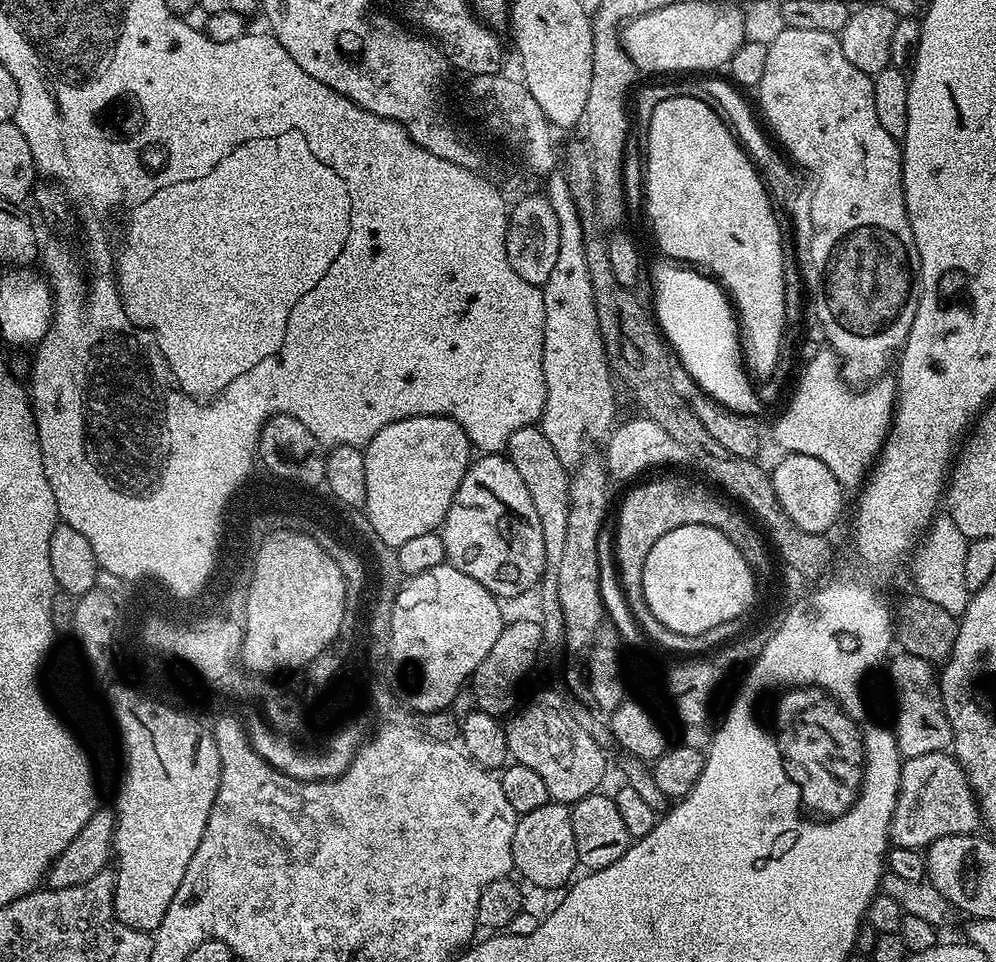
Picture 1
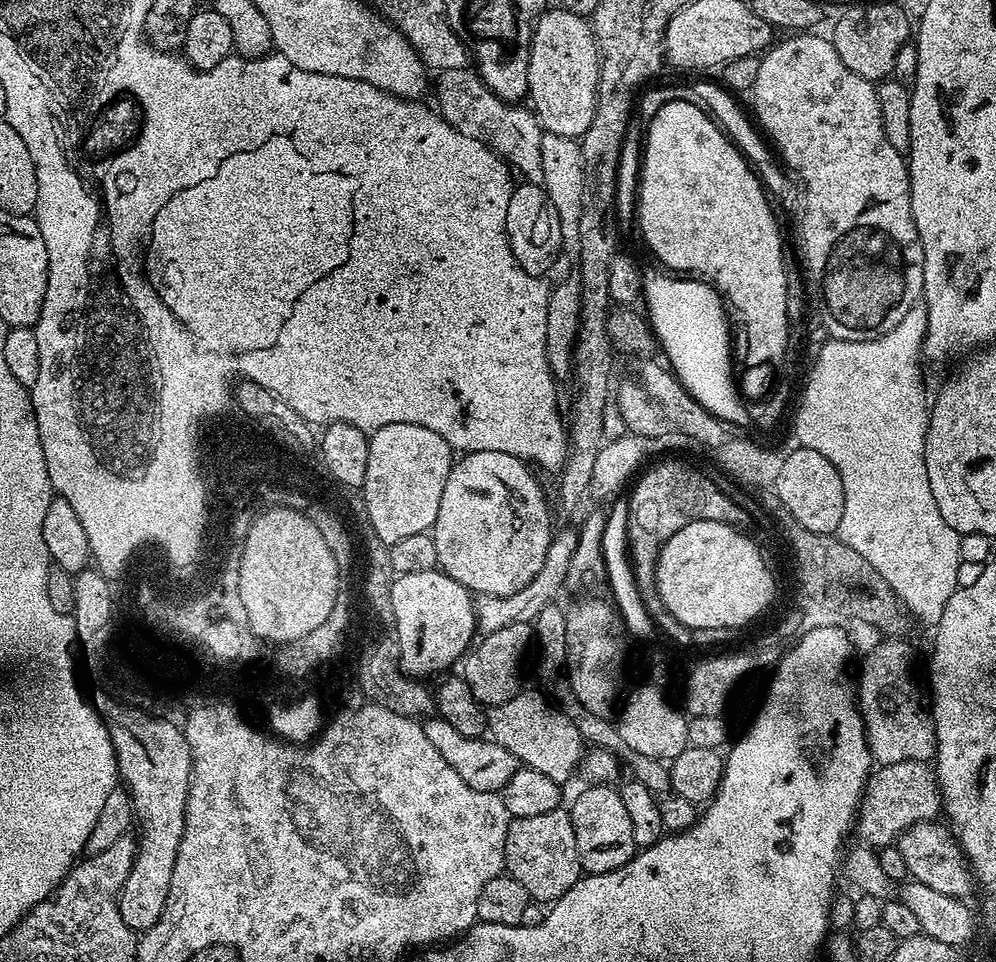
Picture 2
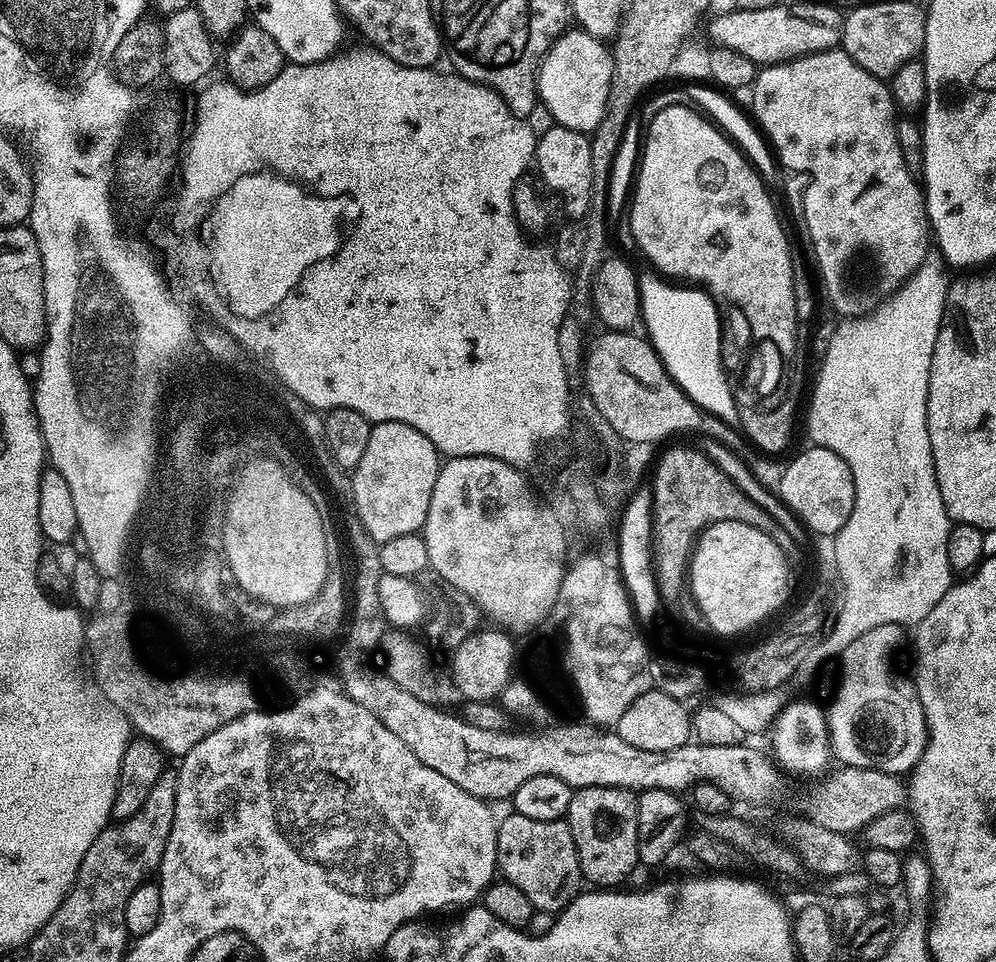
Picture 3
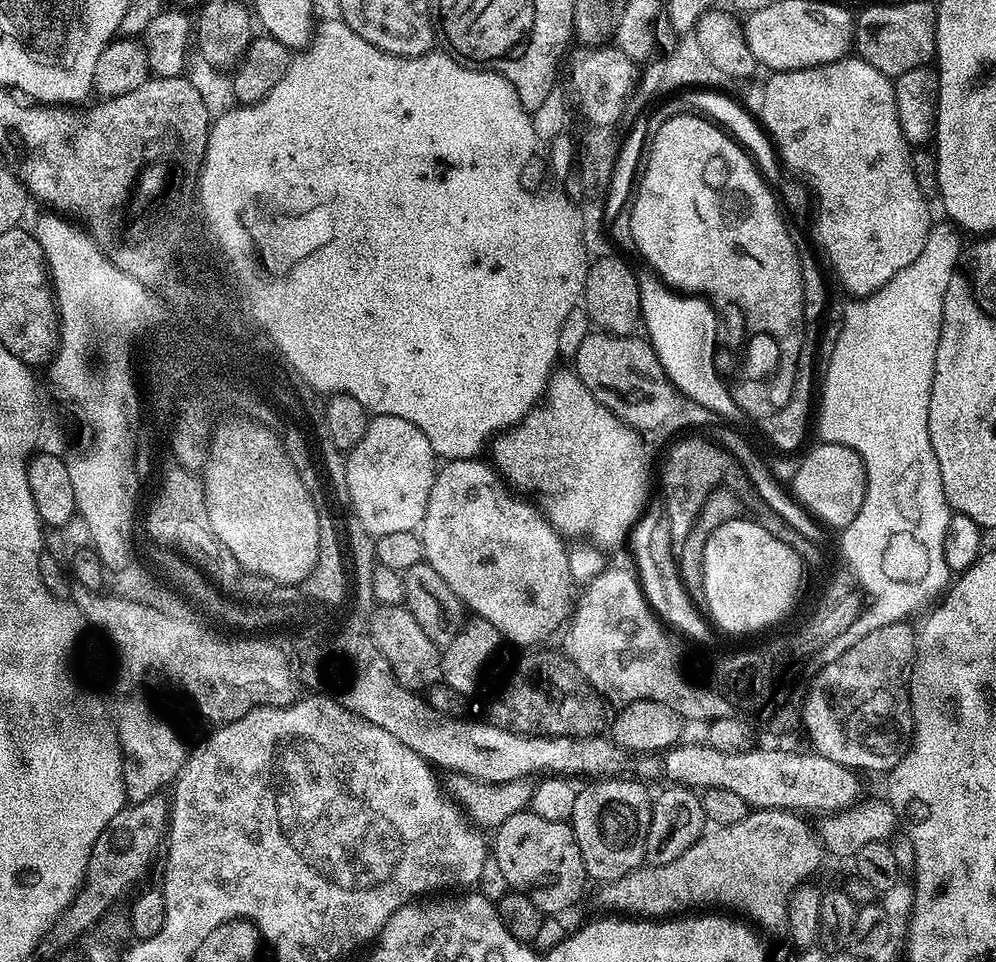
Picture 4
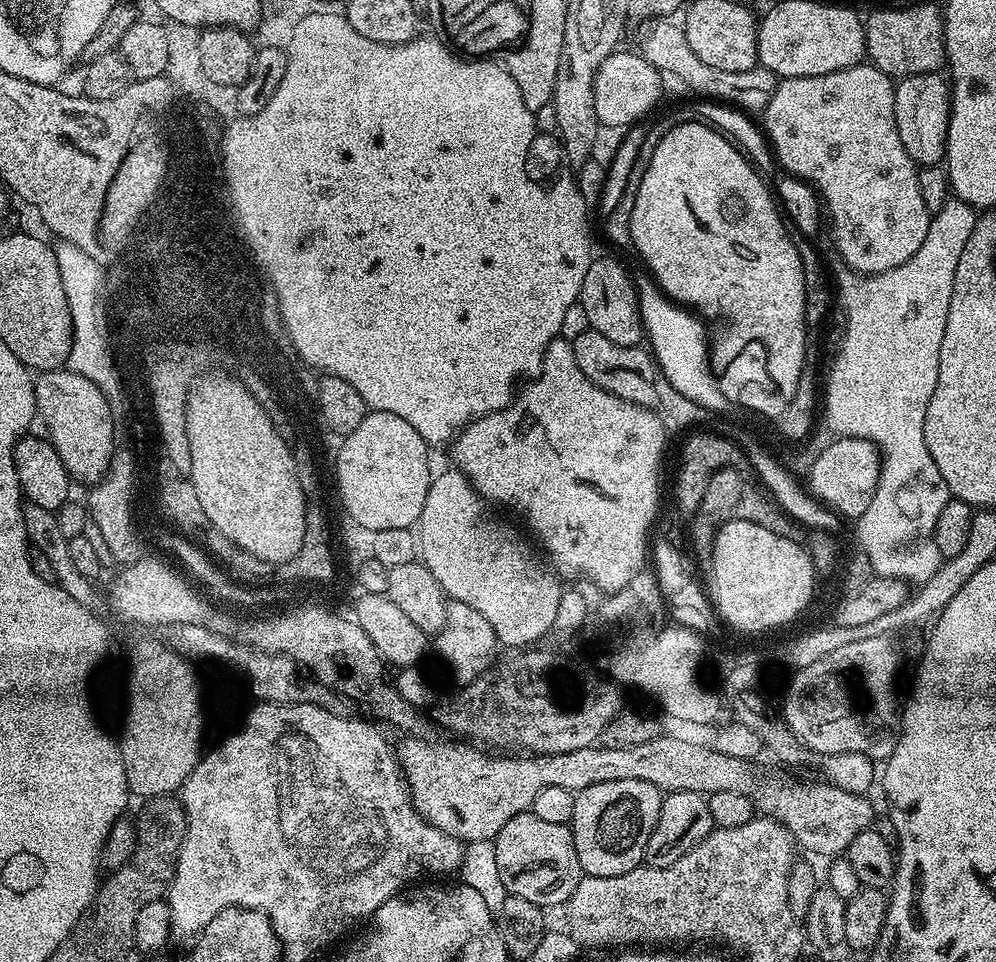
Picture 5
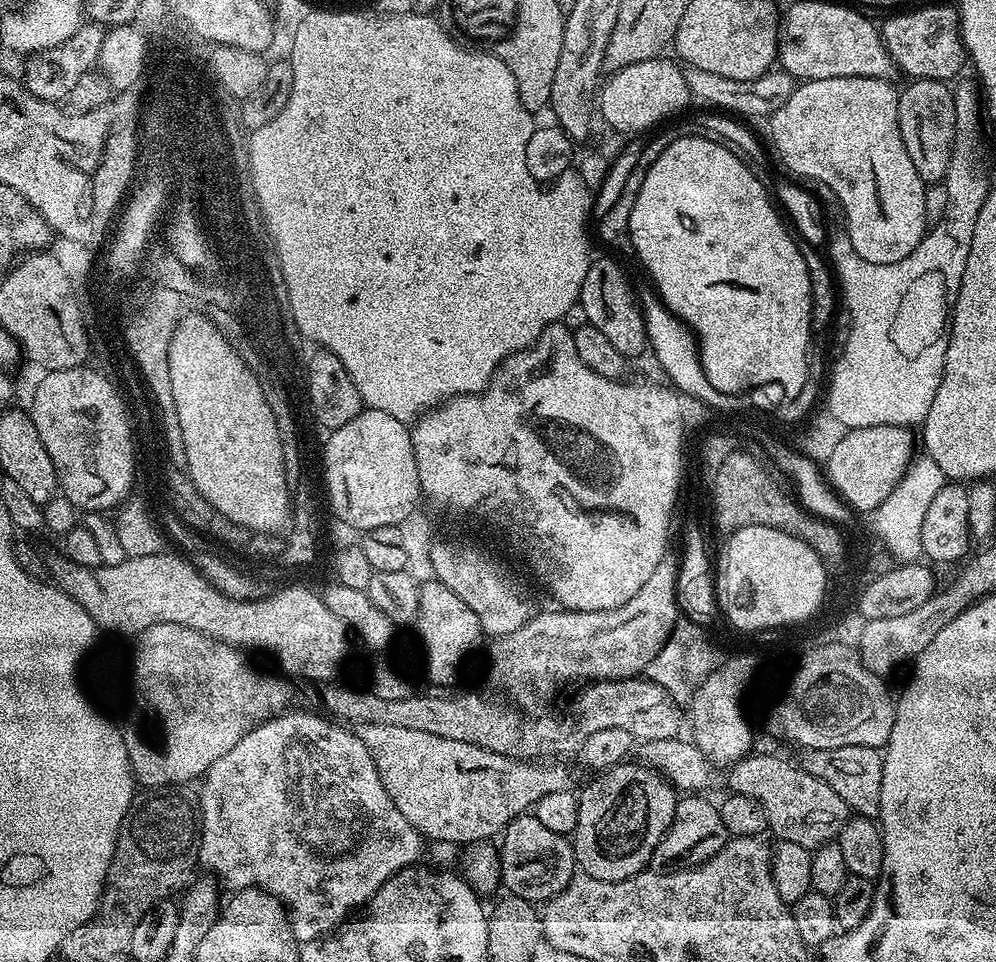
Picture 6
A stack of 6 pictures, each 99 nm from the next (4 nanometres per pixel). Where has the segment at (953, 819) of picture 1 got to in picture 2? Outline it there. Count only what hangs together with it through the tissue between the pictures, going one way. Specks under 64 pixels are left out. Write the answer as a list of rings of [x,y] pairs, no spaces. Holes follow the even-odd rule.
[[[907,760],[885,764],[877,767],[868,777],[854,832],[864,839],[861,841],[865,845],[879,850],[895,845],[900,835],[910,826],[923,820],[936,820],[941,812],[942,801],[936,774],[925,761]]]

